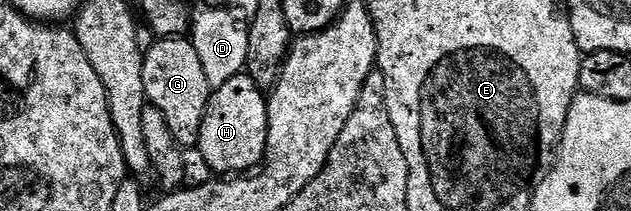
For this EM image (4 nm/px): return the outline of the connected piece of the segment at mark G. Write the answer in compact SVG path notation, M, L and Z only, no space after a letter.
M189 38L158 39L145 54L144 61L144 93L149 106L160 109L168 127L172 129L172 137L183 149L197 148L200 141L200 129L204 125L204 113L208 109L212 89L208 85L208 76L204 73L204 65L200 62L200 53L196 53L193 42Z

